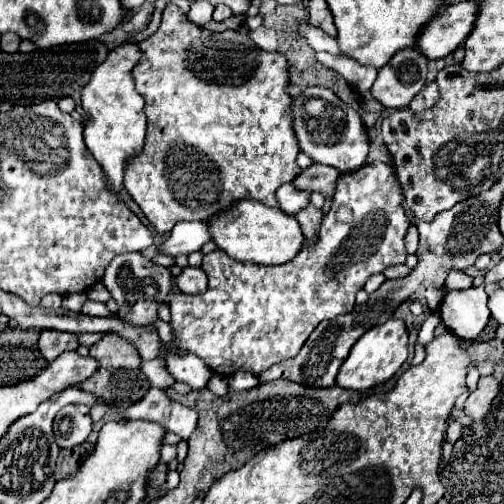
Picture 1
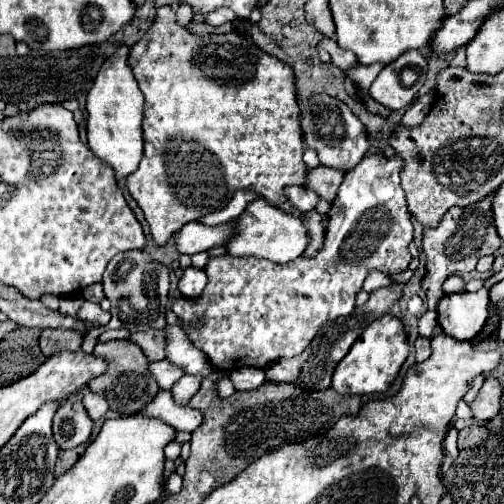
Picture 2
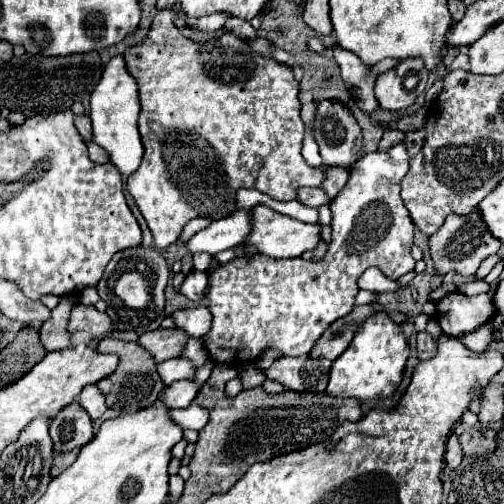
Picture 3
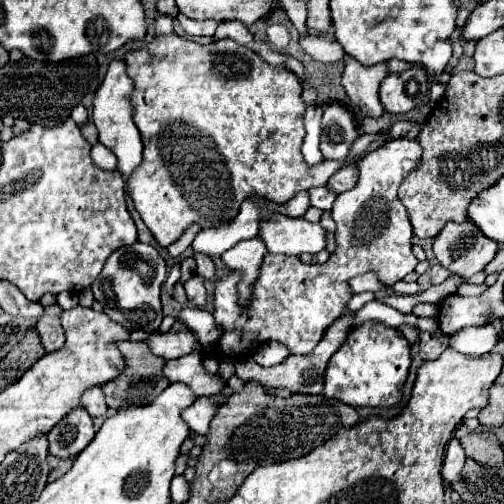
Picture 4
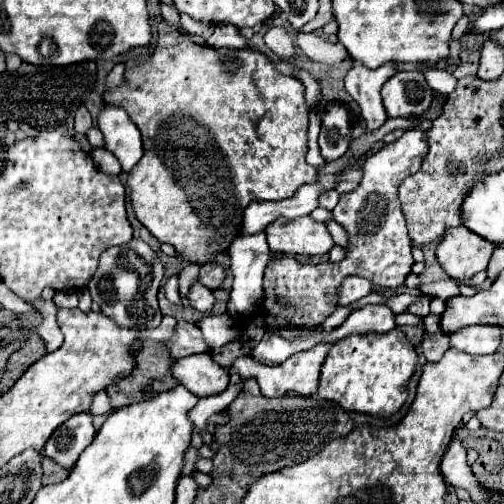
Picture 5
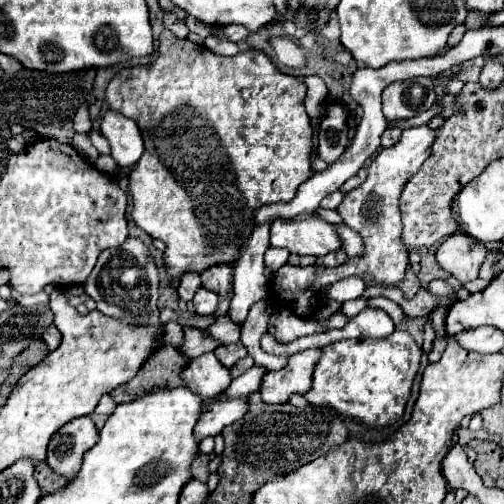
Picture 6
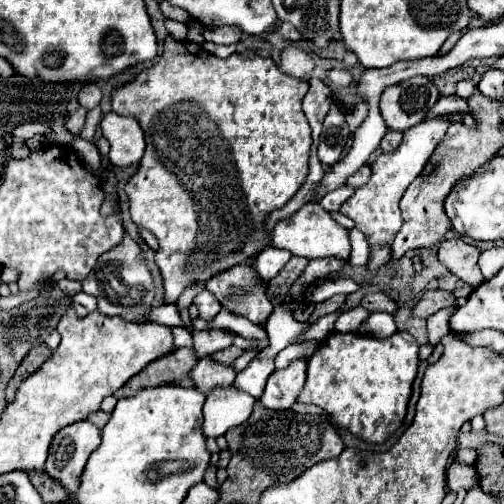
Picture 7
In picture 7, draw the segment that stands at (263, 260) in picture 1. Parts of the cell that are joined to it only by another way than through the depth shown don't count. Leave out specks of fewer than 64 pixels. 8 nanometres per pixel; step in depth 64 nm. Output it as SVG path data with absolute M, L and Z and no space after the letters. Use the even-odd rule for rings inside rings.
M312 204L312 208L300 208L292 218L280 220L274 226L272 232L272 246L276 248L286 248L294 256L304 256L304 258L324 258L324 256L340 256L348 258L350 254L350 242L348 242L348 230L336 224L330 214L320 208L320 204Z

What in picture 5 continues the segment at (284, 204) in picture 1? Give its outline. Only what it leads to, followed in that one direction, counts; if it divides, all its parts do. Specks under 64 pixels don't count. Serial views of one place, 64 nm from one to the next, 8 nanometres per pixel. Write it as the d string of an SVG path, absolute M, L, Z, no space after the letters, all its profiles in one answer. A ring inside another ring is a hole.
M324 190L320 196L318 196L318 206L326 208L326 210L334 210L334 206L338 204L338 192L336 190Z

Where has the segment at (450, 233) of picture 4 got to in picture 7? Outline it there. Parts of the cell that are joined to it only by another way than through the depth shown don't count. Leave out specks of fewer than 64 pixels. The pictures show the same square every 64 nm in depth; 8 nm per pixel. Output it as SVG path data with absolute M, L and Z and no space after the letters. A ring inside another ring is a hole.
M454 238L454 240L444 240L440 244L438 260L466 284L480 284L484 280L478 268L480 252L482 252L480 248L470 246L460 238Z

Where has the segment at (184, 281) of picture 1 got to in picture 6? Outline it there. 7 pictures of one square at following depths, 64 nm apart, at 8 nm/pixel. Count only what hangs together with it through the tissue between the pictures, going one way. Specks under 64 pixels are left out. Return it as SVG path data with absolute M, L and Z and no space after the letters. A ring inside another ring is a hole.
M200 286L198 292L192 298L192 304L194 304L198 314L212 314L218 306L218 294L214 294L214 292L206 290L204 286Z

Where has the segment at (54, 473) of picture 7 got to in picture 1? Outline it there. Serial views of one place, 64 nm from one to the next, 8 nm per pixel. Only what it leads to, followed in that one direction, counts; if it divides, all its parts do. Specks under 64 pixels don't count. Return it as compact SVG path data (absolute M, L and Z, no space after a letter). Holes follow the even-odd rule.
M80 404L64 406L54 420L54 438L60 448L74 448L82 444L92 432L90 408Z

